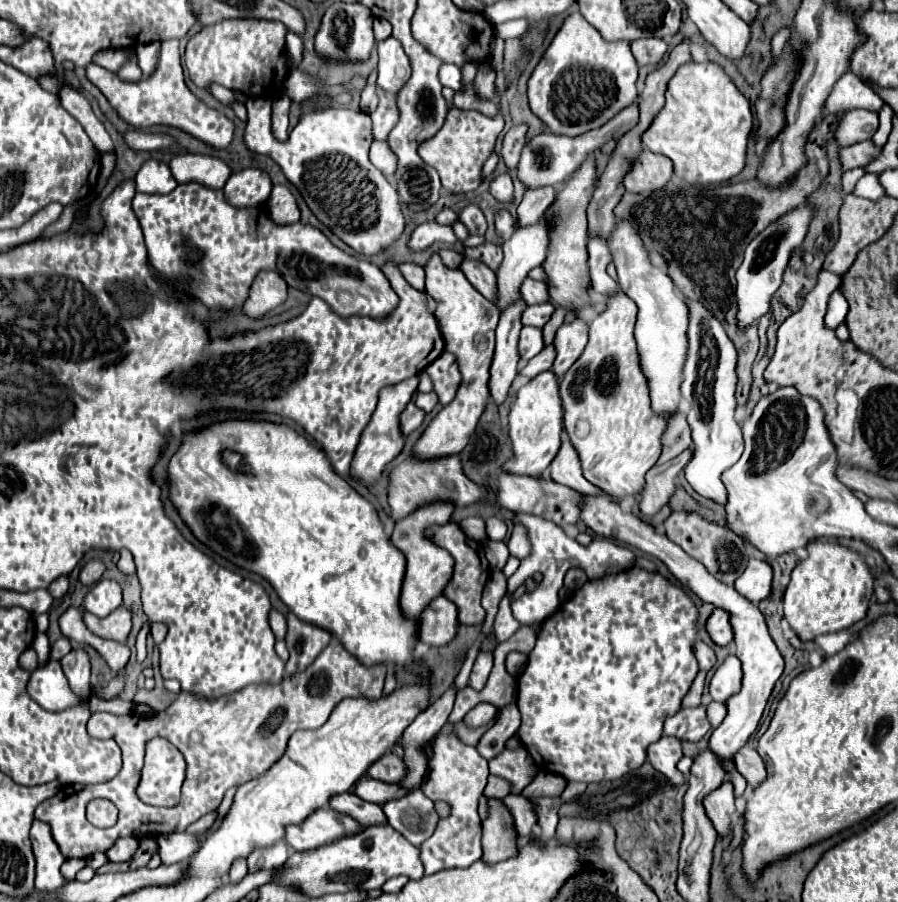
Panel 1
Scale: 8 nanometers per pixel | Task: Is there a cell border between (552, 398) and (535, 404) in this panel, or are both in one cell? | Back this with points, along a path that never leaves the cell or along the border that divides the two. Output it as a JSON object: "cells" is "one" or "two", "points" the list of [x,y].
{"cells":"one","points":[[544,404]]}

